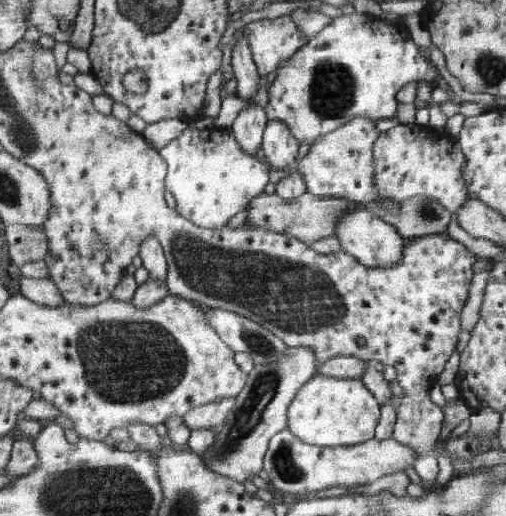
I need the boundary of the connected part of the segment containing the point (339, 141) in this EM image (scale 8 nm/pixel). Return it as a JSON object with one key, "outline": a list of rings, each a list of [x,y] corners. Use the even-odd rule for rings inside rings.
{"outline":[[[356,118],[336,132],[319,137],[295,167],[303,173],[307,191],[316,196],[360,203],[379,200],[375,181],[375,143],[380,135],[373,120]]]}

